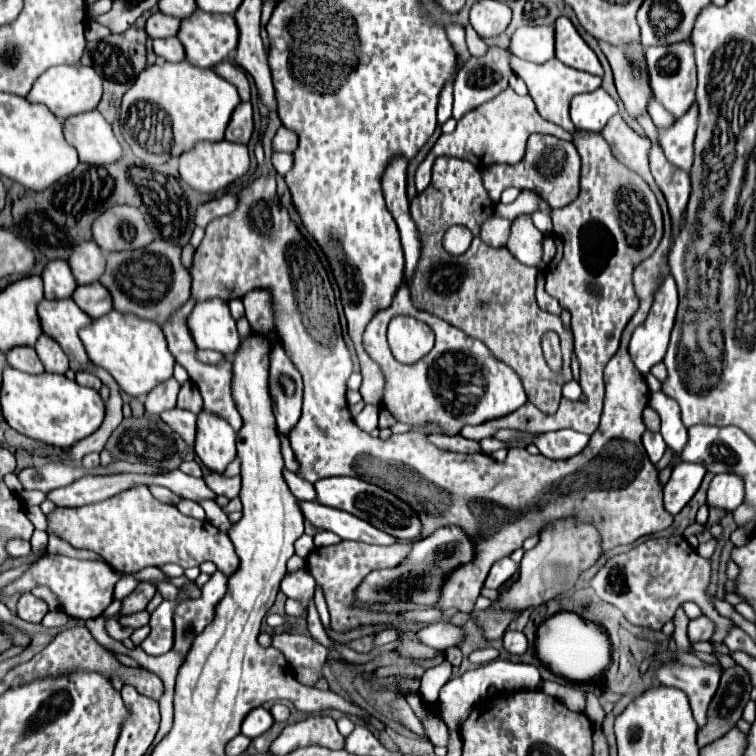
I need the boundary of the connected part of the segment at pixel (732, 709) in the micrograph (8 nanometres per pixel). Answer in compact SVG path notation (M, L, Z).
M740 665L722 673L716 697L708 707L708 725L698 731L698 747L714 743L738 723L744 705L750 701L750 691L748 673Z

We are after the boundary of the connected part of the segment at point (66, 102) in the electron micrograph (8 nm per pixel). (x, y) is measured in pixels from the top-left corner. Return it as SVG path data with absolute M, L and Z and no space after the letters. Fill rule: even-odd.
M72 65L72 67L50 67L44 71L32 85L26 99L30 103L42 103L46 105L58 119L66 119L84 111L96 109L102 97L102 77L92 67Z

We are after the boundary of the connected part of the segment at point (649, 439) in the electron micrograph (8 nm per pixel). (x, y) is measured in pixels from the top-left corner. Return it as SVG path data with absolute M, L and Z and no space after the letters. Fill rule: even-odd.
M646 431L644 437L642 437L642 443L644 443L644 447L646 447L646 453L648 453L650 461L652 461L652 463L658 463L658 461L662 459L664 451L666 451L666 443L664 443L662 435L660 435L660 433L650 433L650 431Z

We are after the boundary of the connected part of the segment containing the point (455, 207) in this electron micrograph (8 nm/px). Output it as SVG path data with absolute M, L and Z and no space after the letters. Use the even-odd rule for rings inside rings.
M438 157L432 165L432 181L412 199L410 213L420 229L420 241L424 241L424 253L420 253L416 273L408 283L412 303L418 309L440 317L470 337L482 341L496 359L508 363L508 367L516 371L526 389L528 401L534 403L542 413L554 415L562 399L562 385L572 379L572 331L562 327L560 317L538 307L534 297L538 267L528 267L520 263L506 247L494 249L484 245L480 239L480 225L494 213L494 203L482 185L480 171L464 159ZM452 225L464 225L474 235L470 249L460 257L448 255L442 247L442 237ZM546 331L554 331L560 337L560 373L554 373L542 355L540 341Z

